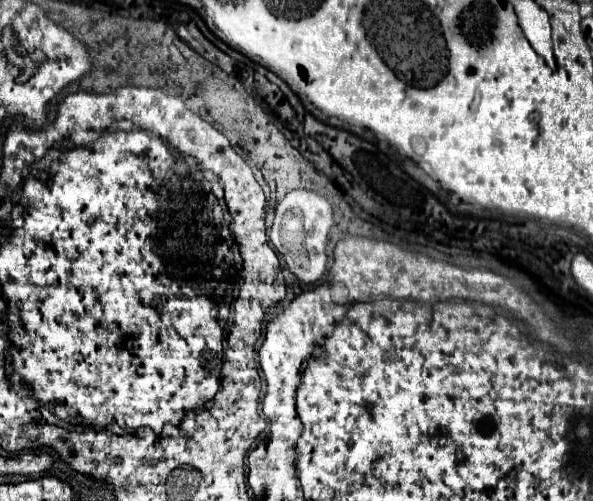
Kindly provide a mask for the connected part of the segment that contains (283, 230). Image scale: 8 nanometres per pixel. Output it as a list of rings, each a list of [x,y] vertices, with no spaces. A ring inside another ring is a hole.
[[[291,190],[275,208],[271,244],[283,256],[287,270],[305,286],[319,282],[327,268],[327,236],[333,226],[333,210],[325,196],[311,190]]]

